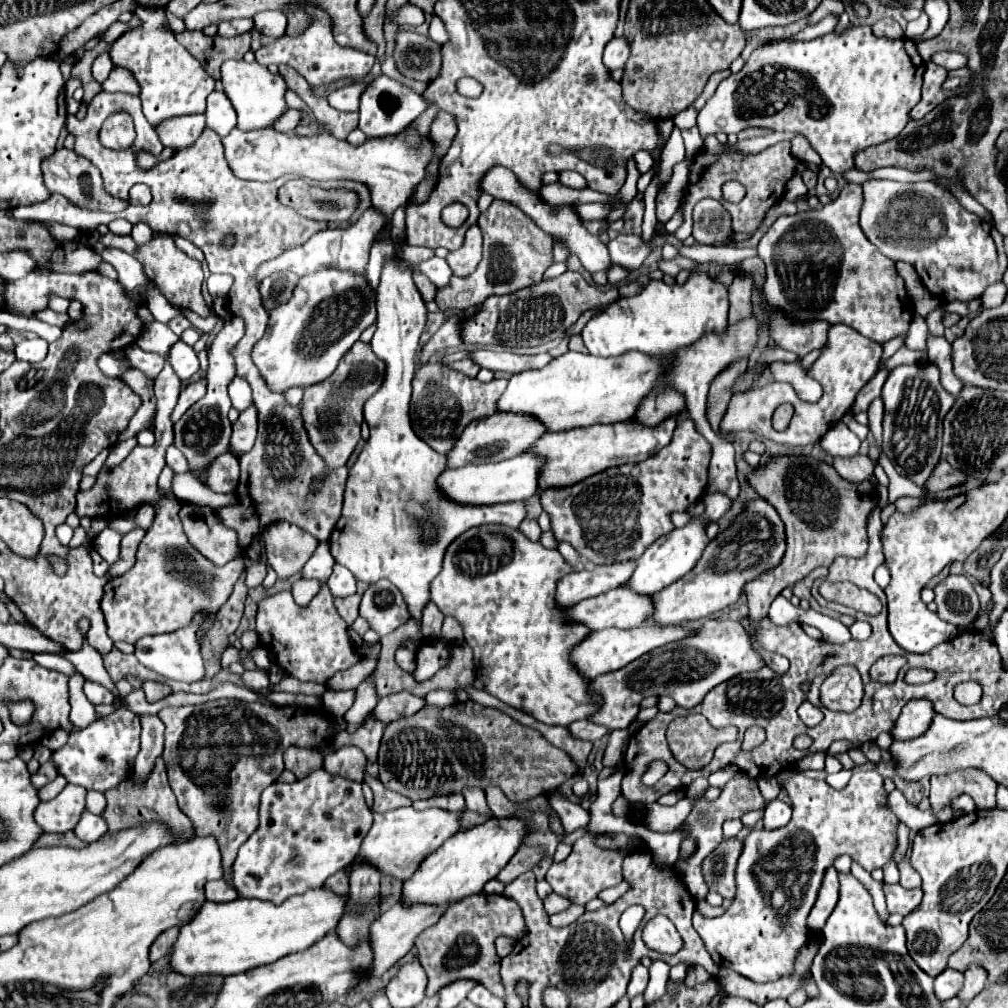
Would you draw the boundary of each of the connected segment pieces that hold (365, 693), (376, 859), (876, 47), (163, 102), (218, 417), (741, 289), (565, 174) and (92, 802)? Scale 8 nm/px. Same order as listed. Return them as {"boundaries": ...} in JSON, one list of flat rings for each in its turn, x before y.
{"boundaries":[[[370,675,357,687,355,701,344,715,348,723,346,730,349,733,354,733,360,727,366,715,376,706,377,701,375,683]],[[365,782,361,784,366,803,373,815,373,825,361,843,361,851,357,859,351,865,347,865,345,871,353,871,357,863,367,863,387,877,405,881,409,879,409,875,415,873,421,861,427,855,431,855,431,851,441,847,441,843,445,843,459,829,459,817,451,815,449,811,439,811,439,809,415,811,413,807,403,807,403,809,395,809,387,813,375,813,372,809,372,790]],[[849,27,843,33,827,33,811,41,787,41,769,39,759,45,743,69,723,79,715,95,699,111,697,127,701,137,723,133,739,133,747,127,771,127,775,131,801,133,809,139,813,149,821,155,823,163,843,173,853,167,853,153,887,139,893,139,907,125,909,111,921,99,925,63,917,53,917,47,909,39,879,39,871,27]],[[137,7,135,17,141,25,137,29,125,31,119,39,111,43,111,61,115,67,123,67,133,73,141,93,143,113,151,127,159,123,183,117,205,113,205,99,215,89,215,79,201,67,201,63,175,39,175,33,169,27,165,9,155,7]],[[231,317,229,321,225,321,223,329,219,331,219,335,215,337,211,351,209,351,209,371,207,371,207,379,209,379,209,387,207,387,207,395,197,401,195,405,191,405,183,417,173,425,173,445,183,453,183,457,189,463,189,473,199,481,199,483,207,483,207,469,211,467,211,463,229,451,229,437,231,437,231,421,227,417,229,409,231,409,231,399,227,395,227,385,229,381,235,377,235,367,233,367,233,359,229,355,229,349,243,337,243,321,239,317]],[[741,271,735,275,733,285,729,287,729,321,739,323,751,315,751,281,749,277,741,277]],[[563,171,559,173,559,182,575,189,583,189,587,187,586,180,575,171]],[[89,791,89,793,87,793,87,809,89,809,91,813,101,815,101,813,105,811,105,797,103,797,103,793]]]}

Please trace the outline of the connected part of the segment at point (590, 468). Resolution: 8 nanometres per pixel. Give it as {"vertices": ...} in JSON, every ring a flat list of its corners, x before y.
{"vertices":[[667,419,667,423,663,423,663,427,659,429,635,427,635,423,615,423,577,427,559,433,543,433,525,453,541,455,545,459,541,467,543,471,539,471,539,489,561,489,575,485,609,467,617,467,623,463,639,463,655,455,671,441,675,425,675,419]]}

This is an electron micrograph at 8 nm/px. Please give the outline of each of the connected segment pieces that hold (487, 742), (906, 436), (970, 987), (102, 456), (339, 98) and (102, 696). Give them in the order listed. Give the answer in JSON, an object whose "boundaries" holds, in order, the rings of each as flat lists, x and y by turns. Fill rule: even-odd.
{"boundaries":[[[475,701,455,703,445,709,423,707,415,715,407,719,399,719,399,723,389,723,381,739,377,763,379,763,381,783,391,791,409,797,411,801,453,795,463,791,465,787,485,789,489,785,501,787,501,791,509,799,515,801,531,799,539,793,549,793,549,789,555,787,555,779,557,779,557,787,561,787,577,771,569,755,563,749,553,747,539,731,529,729,517,723,515,719,511,719,509,715,493,707,483,707]],[[933,363,899,365,891,369,881,397,885,403,883,451,893,461,899,475,923,485,939,461,943,417,951,409,955,397,941,387,939,369]],[[977,963,969,965,965,969,965,983,963,983,963,989,957,993,957,997,961,1001,971,1001,975,995,979,995,985,987,985,979,987,979,987,971,983,967,979,967]],[[110,448,103,449,99,455,83,469,82,477,93,476,96,477,102,465,106,461,110,452]],[[351,83,347,87,341,87,329,95,329,105,339,111,354,111,359,109,359,99,363,95,363,89,367,83]],[[85,681,83,691,91,703,111,703,115,699,115,695,105,685,95,681]]]}

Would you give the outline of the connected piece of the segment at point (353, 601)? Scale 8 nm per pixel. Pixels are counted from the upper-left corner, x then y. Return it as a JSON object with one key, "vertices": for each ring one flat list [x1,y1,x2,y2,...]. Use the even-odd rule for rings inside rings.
{"vertices":[[351,595,351,597,345,597,345,599,335,599,335,607,337,607,339,615,345,619,347,625,351,625,359,617,359,613,357,613,359,601,361,601,361,595]]}

